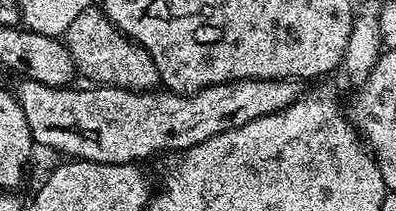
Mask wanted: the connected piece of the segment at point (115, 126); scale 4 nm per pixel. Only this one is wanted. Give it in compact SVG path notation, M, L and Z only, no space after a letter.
M31 79L19 82L16 98L24 109L24 117L30 126L30 134L39 148L51 147L54 151L63 151L63 156L74 159L87 159L93 163L132 163L144 159L156 151L173 153L187 151L208 137L216 137L228 129L248 125L260 117L280 113L303 98L303 84L297 79L234 79L230 83L217 83L199 91L179 93L169 89L151 89L149 91L129 91L123 87L103 87L86 85L83 91L73 91L73 86L45 87Z

